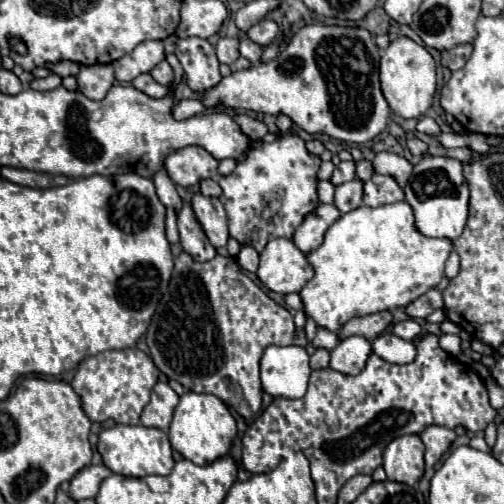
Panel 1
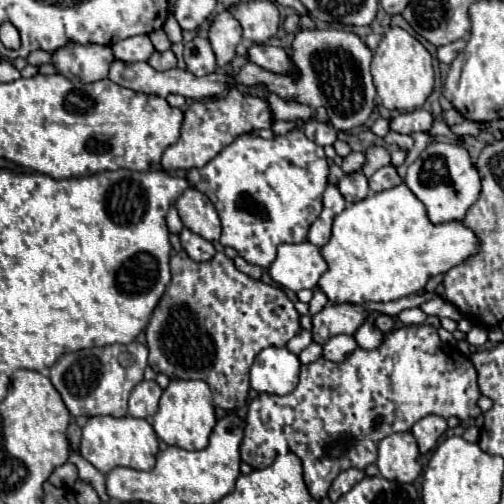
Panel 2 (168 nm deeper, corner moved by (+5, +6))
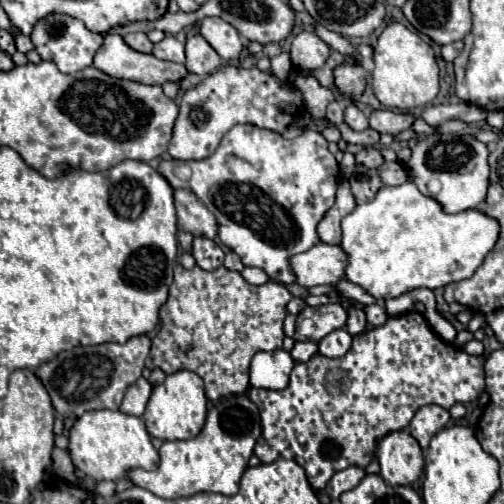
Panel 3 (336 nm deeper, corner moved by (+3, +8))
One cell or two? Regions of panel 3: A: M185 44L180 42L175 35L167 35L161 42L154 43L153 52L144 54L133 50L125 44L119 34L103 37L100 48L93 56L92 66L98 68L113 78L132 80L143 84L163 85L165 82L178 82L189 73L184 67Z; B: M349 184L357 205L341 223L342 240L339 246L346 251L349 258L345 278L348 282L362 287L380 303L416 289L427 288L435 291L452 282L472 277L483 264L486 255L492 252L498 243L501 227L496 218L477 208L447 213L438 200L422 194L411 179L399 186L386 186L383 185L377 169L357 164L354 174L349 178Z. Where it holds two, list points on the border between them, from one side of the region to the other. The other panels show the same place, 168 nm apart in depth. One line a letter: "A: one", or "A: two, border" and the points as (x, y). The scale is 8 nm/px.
A: two, border (151, 54), (160, 59), (182, 64)
B: two, border (382, 184), (371, 199), (357, 205)

